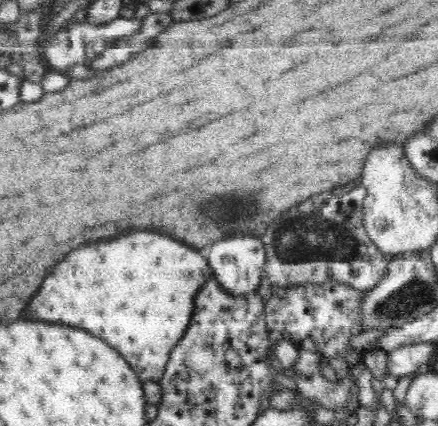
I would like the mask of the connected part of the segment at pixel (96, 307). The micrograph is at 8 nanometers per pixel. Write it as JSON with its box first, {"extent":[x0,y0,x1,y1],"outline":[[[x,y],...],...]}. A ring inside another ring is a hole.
{"extent":[23,232,212,381],"outline":[[[155,232],[127,234],[127,238],[115,238],[115,242],[95,242],[95,246],[81,246],[79,250],[67,254],[67,258],[45,278],[37,296],[33,297],[23,314],[25,318],[43,321],[44,324],[59,322],[61,325],[85,328],[119,351],[139,379],[158,381],[165,372],[171,351],[191,322],[195,296],[209,275],[212,275],[212,270],[204,252],[187,248],[177,240]]]}

